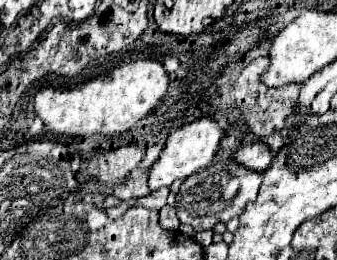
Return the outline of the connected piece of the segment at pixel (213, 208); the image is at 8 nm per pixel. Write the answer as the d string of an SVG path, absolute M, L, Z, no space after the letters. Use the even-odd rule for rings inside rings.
M213 161L209 167L203 171L197 171L195 175L187 177L183 185L177 191L177 217L181 223L191 225L195 231L203 229L213 229L217 221L227 223L231 217L239 217L243 211L243 205L247 201L253 201L259 193L259 183L261 183L261 173L249 171L247 167L229 161L229 163L217 163ZM231 179L235 187L231 187Z

